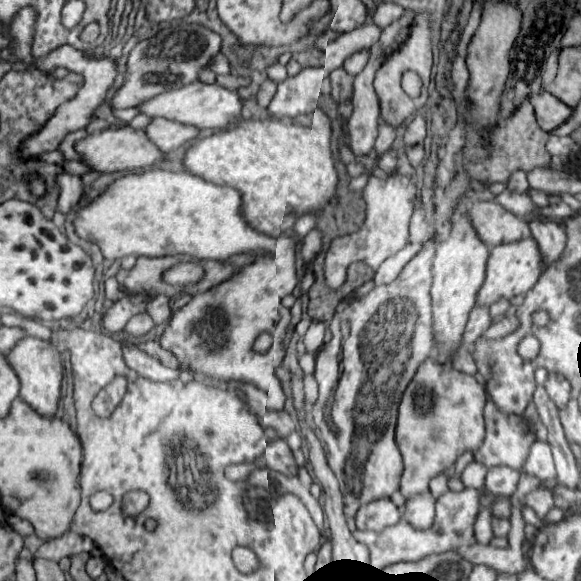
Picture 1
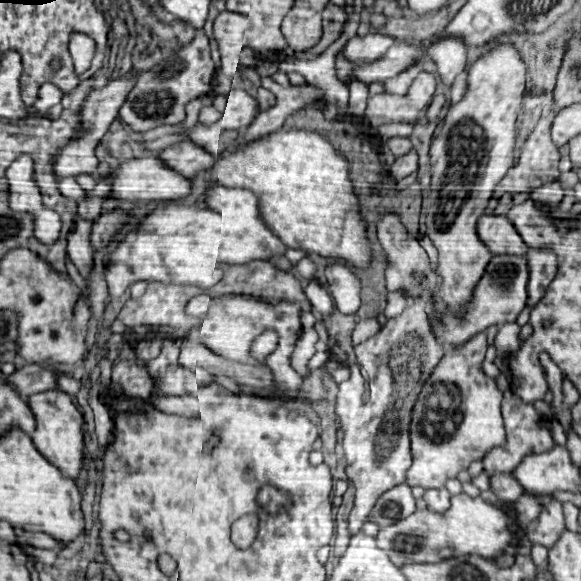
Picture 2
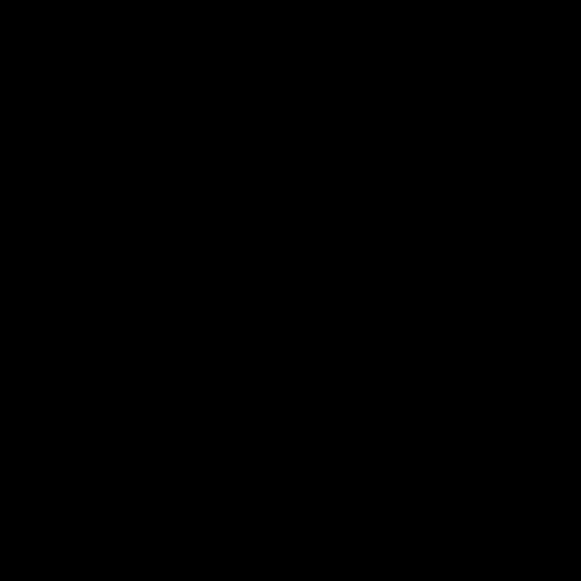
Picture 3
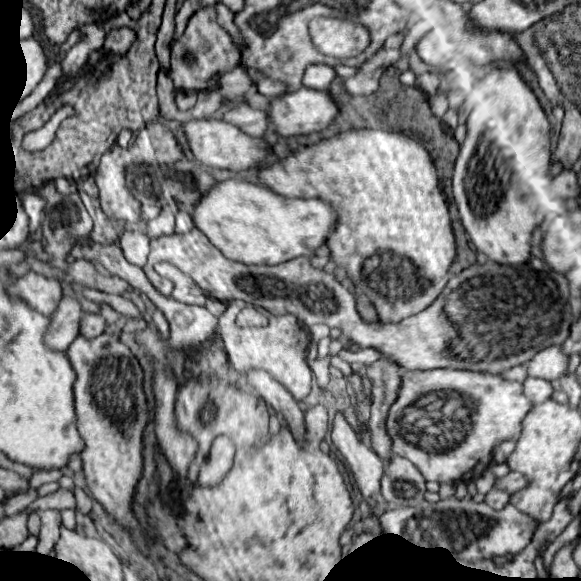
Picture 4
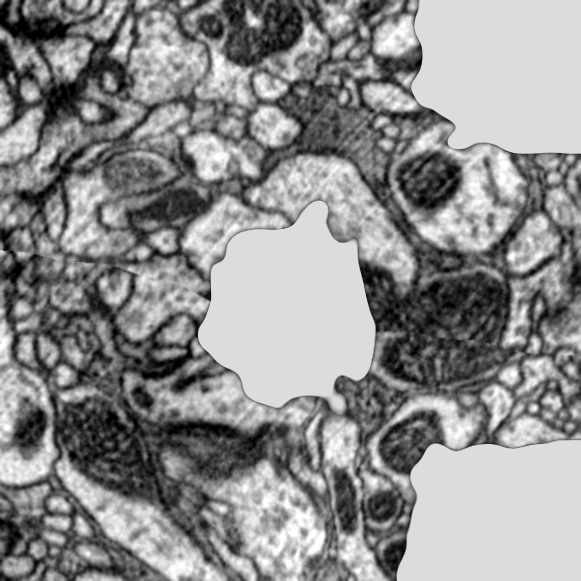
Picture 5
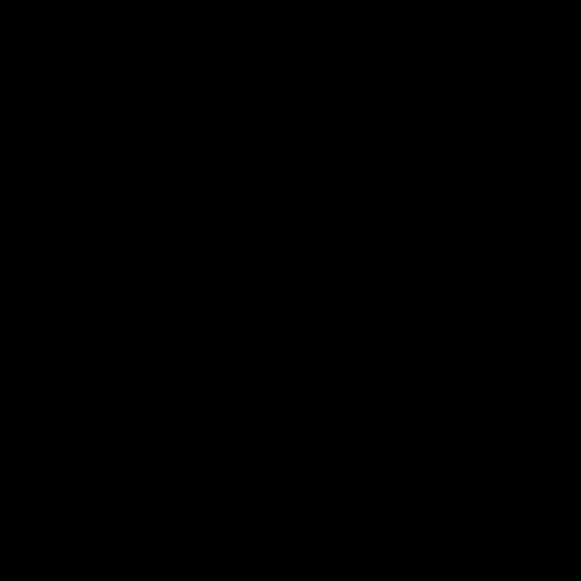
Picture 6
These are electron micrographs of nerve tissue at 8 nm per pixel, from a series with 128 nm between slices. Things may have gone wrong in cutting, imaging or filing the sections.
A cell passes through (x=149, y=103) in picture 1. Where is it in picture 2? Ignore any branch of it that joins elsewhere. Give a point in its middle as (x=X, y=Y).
(x=234, y=110)

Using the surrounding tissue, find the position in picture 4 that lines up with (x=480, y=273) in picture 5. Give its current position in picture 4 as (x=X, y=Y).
(x=527, y=266)

